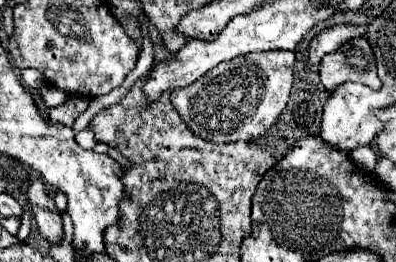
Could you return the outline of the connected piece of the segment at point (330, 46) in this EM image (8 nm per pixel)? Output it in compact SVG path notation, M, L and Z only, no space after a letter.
M334 25L326 31L320 31L310 43L310 67L318 71L320 61L326 53L334 53L342 43L354 37L366 37L368 25Z

